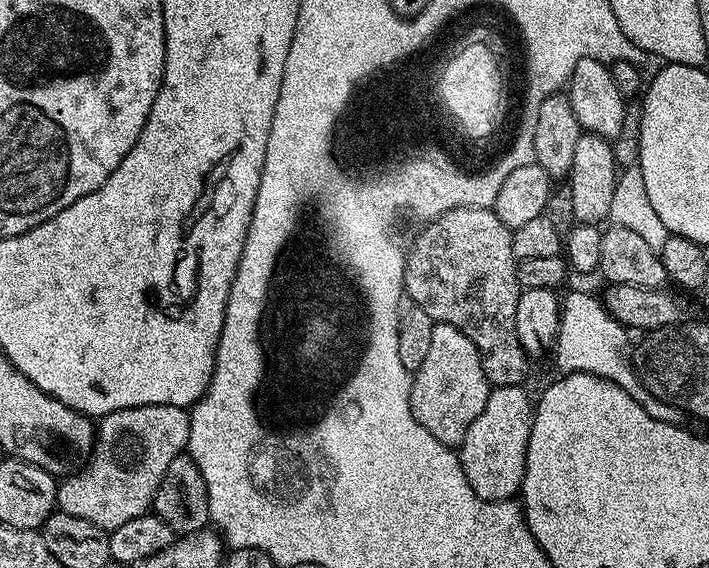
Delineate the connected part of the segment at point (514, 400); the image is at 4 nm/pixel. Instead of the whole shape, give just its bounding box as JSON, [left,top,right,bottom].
[458,384,534,500]

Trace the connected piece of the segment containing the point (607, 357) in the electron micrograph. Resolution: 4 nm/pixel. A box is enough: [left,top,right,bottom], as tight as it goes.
[554,292,686,425]

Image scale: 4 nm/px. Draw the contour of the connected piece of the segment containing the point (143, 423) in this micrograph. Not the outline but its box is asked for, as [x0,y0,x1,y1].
[55,404,190,530]

